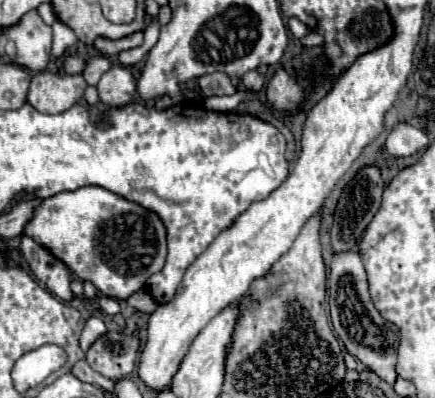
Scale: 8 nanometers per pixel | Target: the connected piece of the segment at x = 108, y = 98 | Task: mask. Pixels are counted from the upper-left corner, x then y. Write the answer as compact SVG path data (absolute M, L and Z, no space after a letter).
M123 65L111 67L97 83L97 91L101 103L105 103L107 107L125 107L133 101L135 95L135 81L131 71Z

